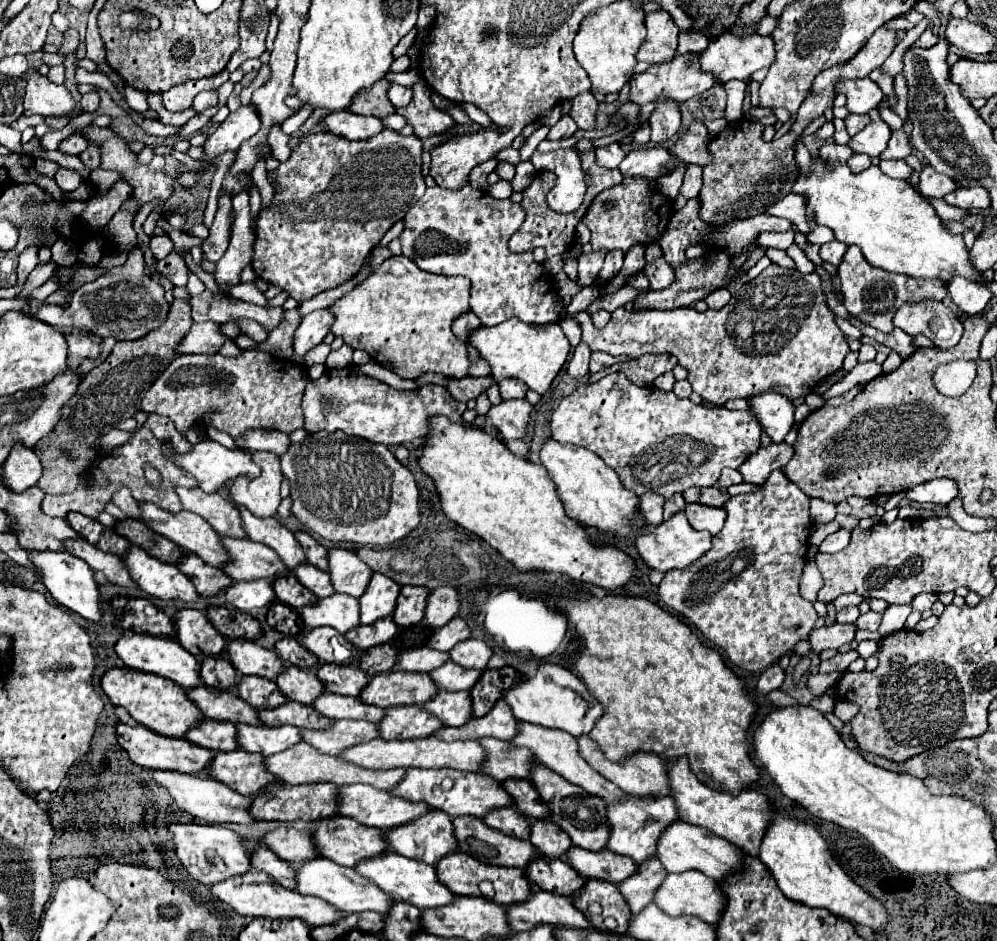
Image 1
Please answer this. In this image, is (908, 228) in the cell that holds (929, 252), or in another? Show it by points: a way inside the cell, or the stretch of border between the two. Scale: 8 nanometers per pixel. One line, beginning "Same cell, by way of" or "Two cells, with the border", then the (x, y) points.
Same cell, by way of (929, 243)

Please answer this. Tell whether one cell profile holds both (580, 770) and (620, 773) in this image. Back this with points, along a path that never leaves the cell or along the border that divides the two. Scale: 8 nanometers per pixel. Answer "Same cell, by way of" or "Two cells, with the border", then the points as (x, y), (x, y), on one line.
Two cells, with the border (577, 739), (581, 756), (599, 774), (602, 774), (607, 780), (614, 782), (621, 790), (624, 790), (626, 795)

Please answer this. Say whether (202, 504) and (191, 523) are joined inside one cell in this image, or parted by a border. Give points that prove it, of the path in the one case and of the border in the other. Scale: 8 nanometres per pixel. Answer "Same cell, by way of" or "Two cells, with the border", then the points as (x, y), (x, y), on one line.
Two cells, with the border (183, 510), (197, 513), (205, 518), (221, 537)

